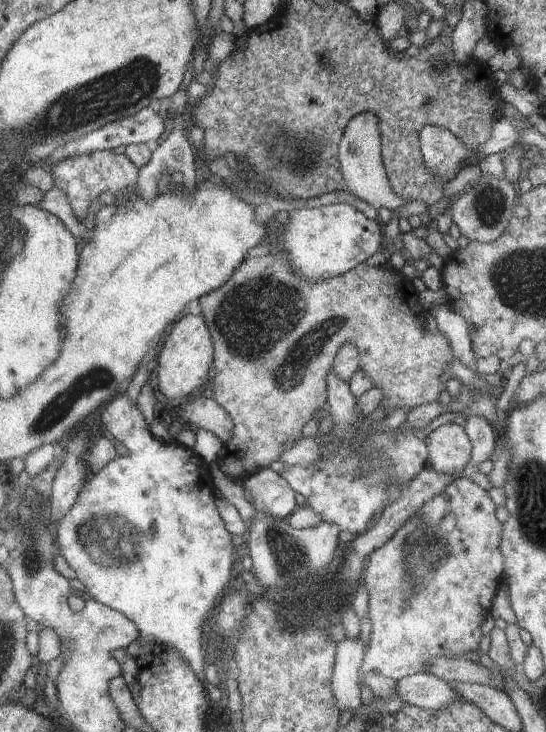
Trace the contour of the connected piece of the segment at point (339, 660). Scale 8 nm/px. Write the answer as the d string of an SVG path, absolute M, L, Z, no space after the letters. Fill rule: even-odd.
M345 639L336 645L332 686L336 708L342 714L345 710L361 707L360 682L361 664L367 649L362 639Z

